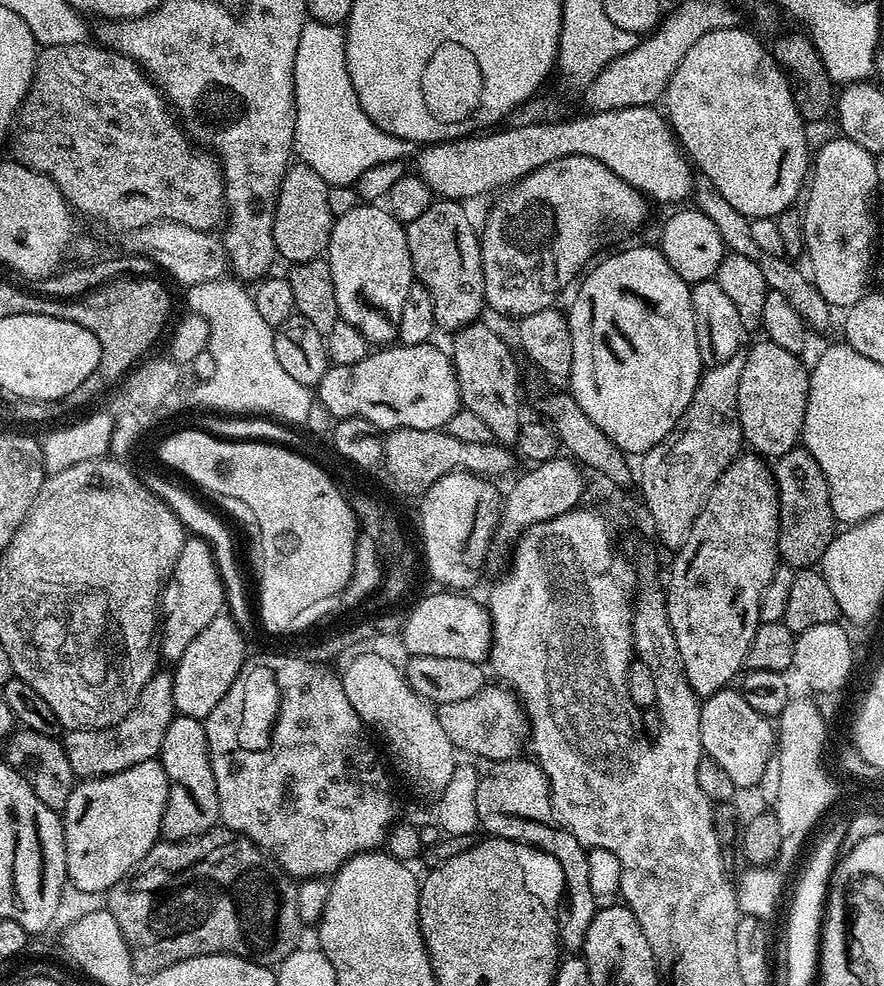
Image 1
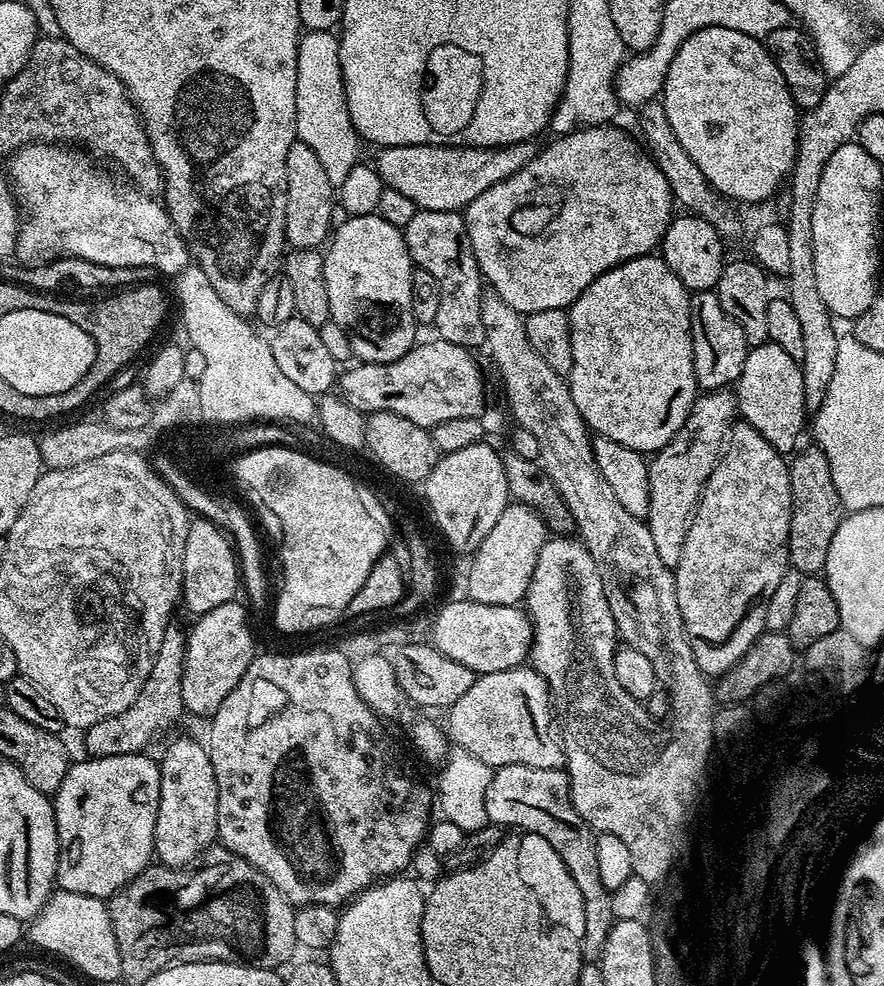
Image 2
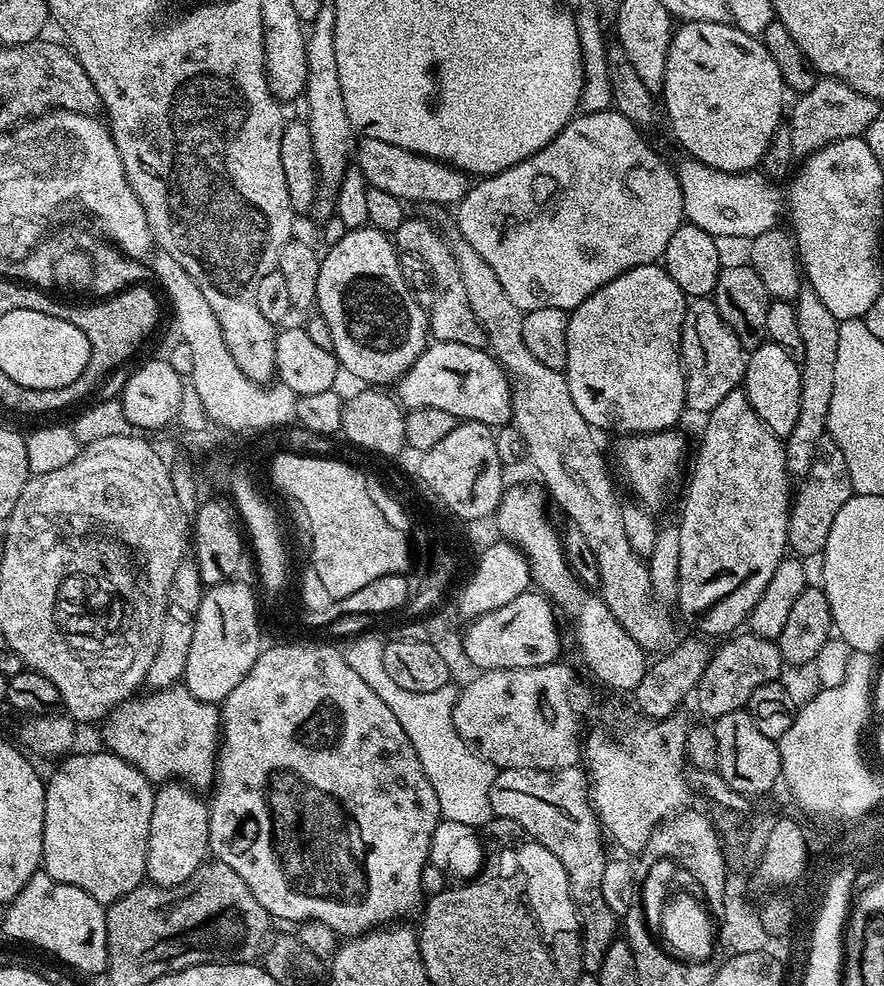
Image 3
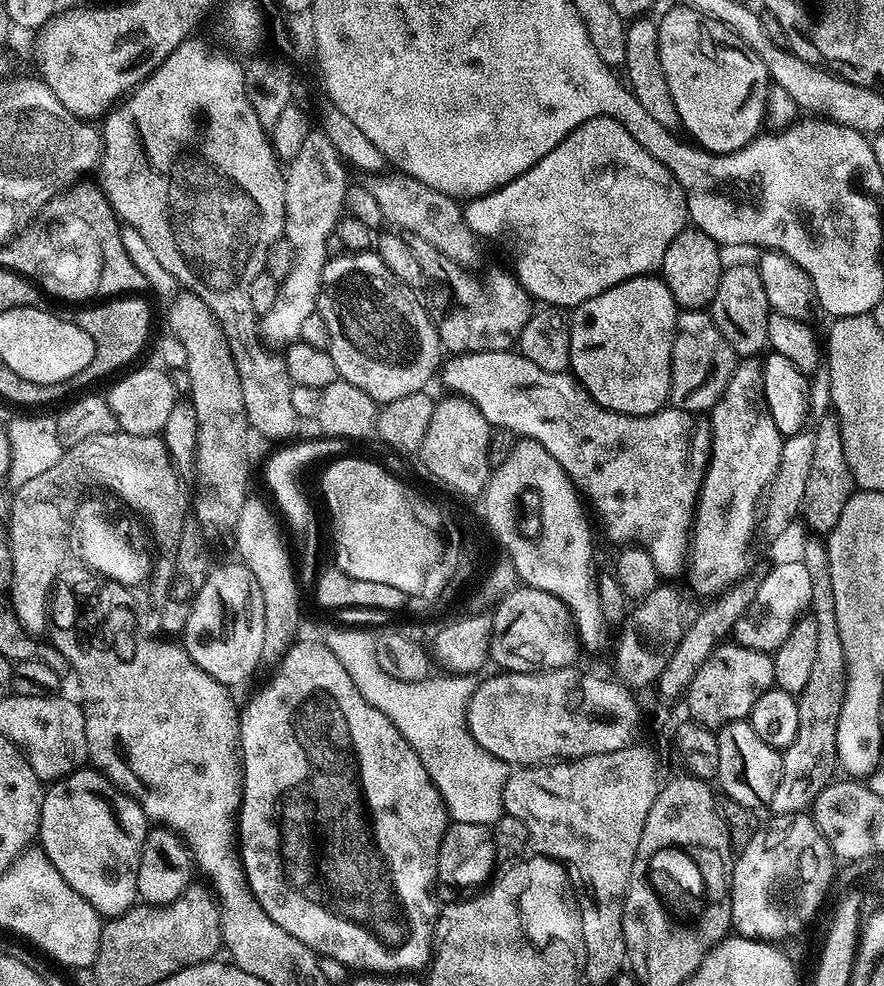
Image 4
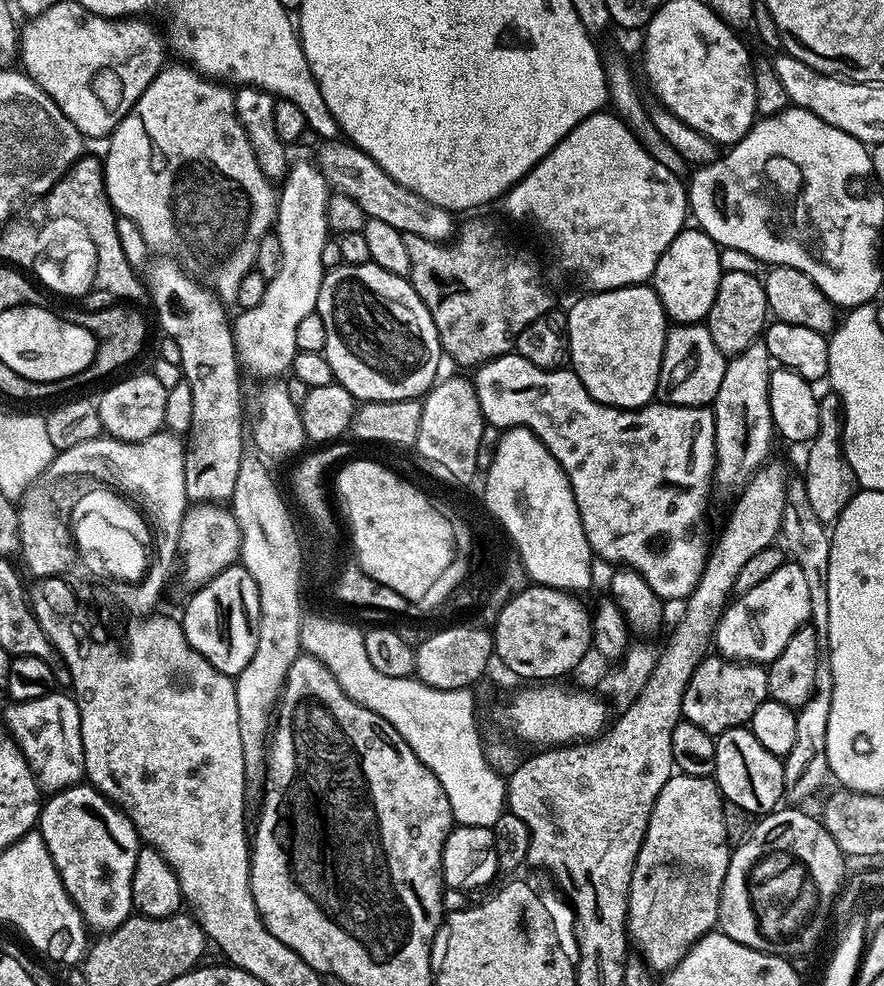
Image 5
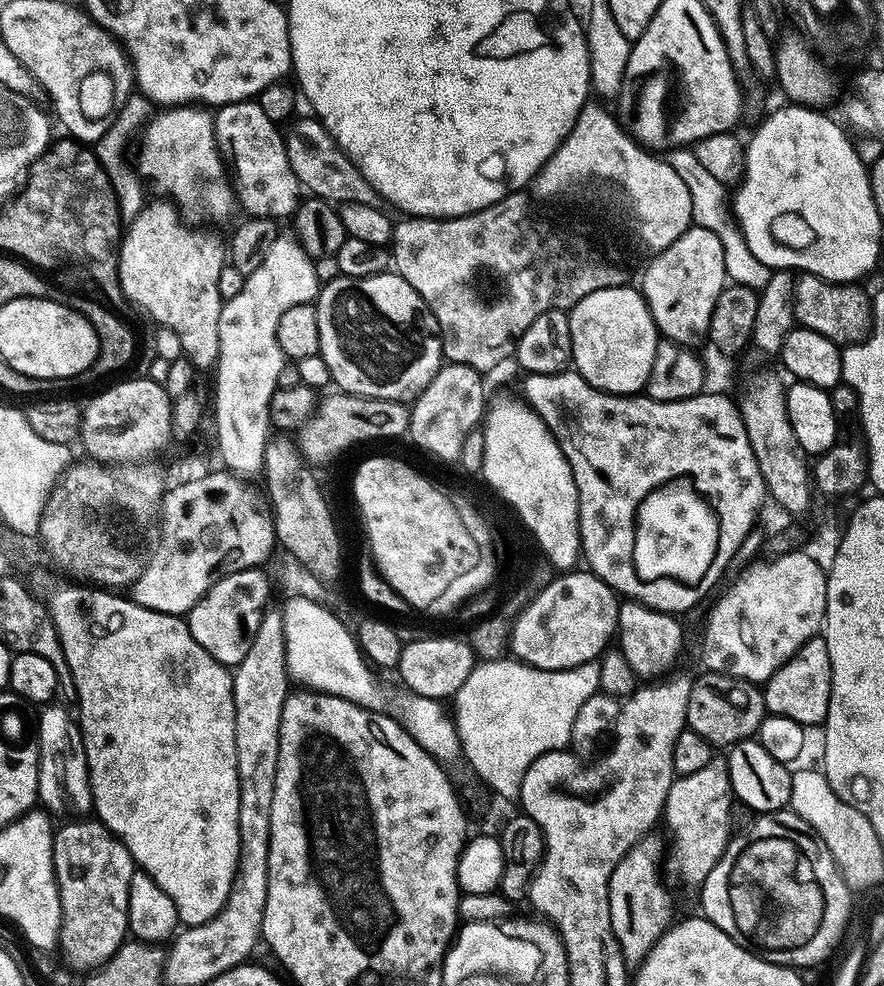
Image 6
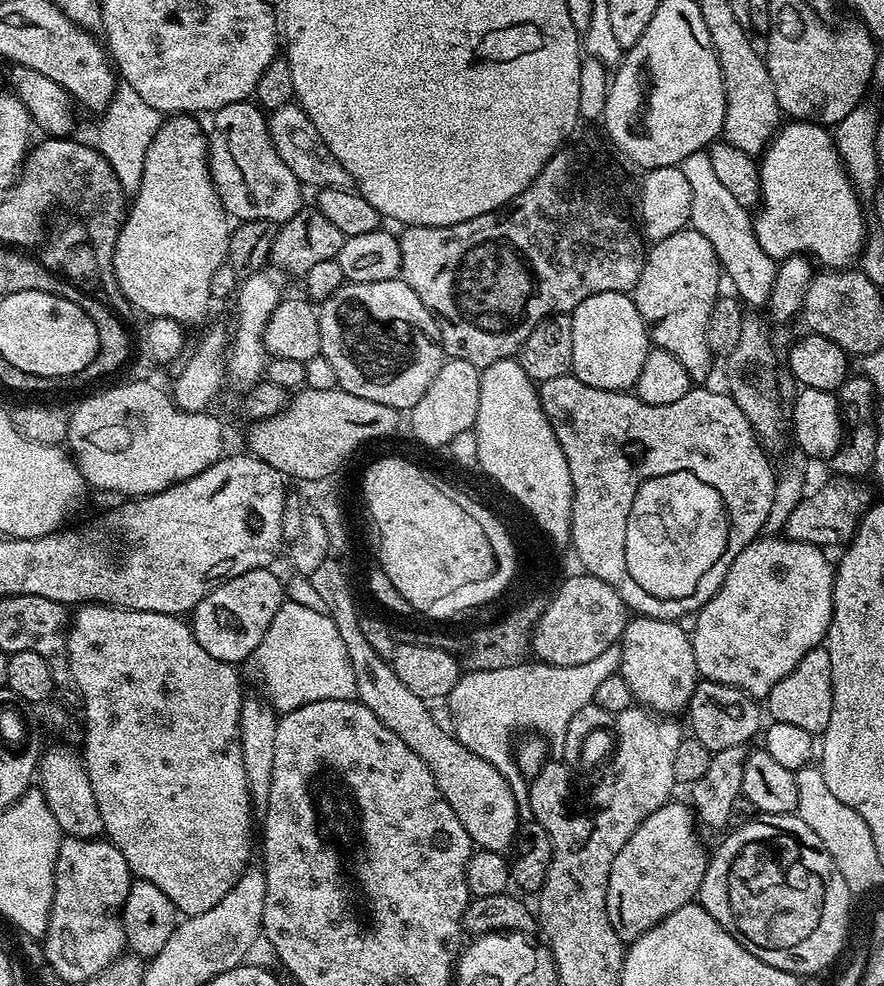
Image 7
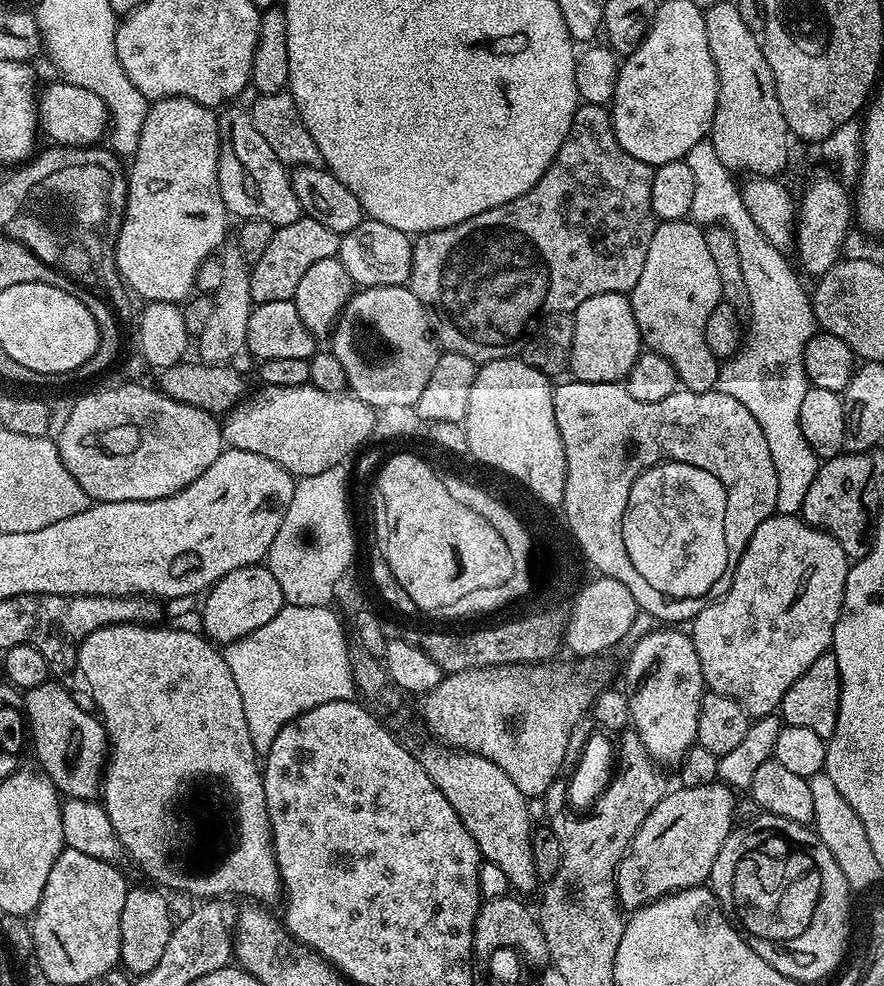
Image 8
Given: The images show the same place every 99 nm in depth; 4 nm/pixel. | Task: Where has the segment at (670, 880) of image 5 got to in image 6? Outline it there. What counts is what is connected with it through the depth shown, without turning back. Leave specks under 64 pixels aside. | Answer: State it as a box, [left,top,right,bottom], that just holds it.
[662,758,733,884]

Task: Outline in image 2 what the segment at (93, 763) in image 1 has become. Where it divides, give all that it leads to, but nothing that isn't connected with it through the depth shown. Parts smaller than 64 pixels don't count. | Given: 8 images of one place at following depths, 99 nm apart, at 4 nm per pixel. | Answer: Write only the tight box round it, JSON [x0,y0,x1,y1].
[82,626,185,757]

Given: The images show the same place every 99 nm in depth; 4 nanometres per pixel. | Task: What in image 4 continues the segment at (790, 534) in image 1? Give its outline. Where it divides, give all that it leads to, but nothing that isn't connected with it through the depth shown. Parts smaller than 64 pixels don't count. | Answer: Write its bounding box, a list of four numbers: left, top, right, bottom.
[800,415,857,534]

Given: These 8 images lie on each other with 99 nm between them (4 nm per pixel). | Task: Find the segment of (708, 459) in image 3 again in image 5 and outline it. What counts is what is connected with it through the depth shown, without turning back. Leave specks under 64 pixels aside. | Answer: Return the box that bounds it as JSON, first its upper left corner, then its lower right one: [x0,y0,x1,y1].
[714,339,774,484]

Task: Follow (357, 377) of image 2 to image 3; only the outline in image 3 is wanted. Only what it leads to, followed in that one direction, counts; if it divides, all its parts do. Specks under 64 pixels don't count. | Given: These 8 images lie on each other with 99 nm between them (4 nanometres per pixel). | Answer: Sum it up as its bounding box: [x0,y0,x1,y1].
[396,340,512,426]

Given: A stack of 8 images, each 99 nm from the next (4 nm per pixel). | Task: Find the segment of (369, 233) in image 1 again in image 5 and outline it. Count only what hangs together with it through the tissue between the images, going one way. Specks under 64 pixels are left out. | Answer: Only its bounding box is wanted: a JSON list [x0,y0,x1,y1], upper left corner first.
[315,262,442,400]

